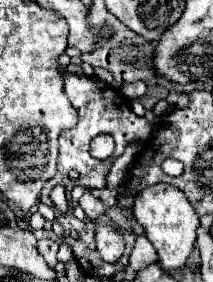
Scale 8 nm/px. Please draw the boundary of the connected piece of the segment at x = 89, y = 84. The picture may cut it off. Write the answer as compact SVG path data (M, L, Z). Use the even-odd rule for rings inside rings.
M67 73L67 75L65 75L65 93L67 93L71 105L77 109L79 121L77 121L77 125L75 125L73 129L63 131L63 135L61 135L61 139L59 139L57 173L55 173L55 177L45 185L45 191L49 193L55 185L61 183L61 185L65 185L65 189L67 189L67 199L69 199L69 203L71 203L71 189L73 189L75 185L81 185L81 187L85 187L85 189L103 189L103 187L107 185L107 173L109 173L113 161L115 161L119 155L125 153L125 147L127 147L131 141L135 141L135 139L143 139L143 141L151 139L153 133L155 133L155 129L157 129L157 125L155 125L155 123L149 123L149 121L143 119L143 117L137 117L137 115L131 111L129 103L125 103L125 97L123 97L119 91L111 89L105 81L101 81L101 79L97 79L97 77L87 77L87 75L75 77L75 75L71 75L71 73ZM101 133L109 133L109 135L115 139L115 151L113 151L113 155L111 155L109 159L103 159L103 161L93 159L93 157L89 155L89 143L91 143L91 139L97 137L97 135L101 135ZM71 169L77 169L77 171L81 173L81 177L79 177L77 181L71 181L71 179L67 177L67 173L69 173Z

